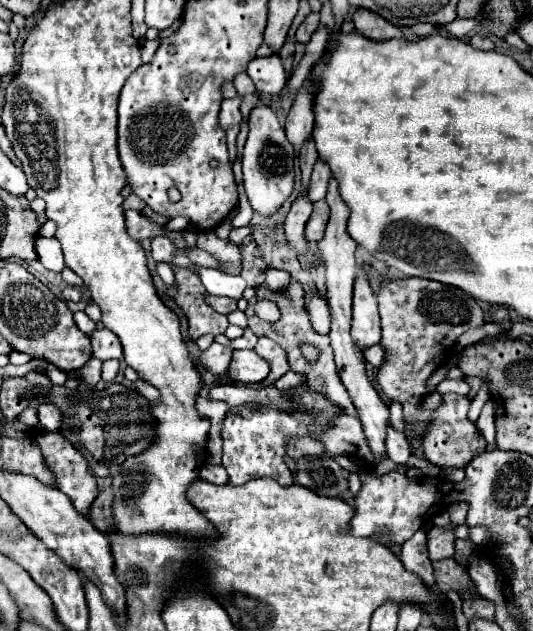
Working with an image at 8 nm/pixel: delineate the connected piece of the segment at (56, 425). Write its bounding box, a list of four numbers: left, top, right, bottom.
[38,403,62,431]

